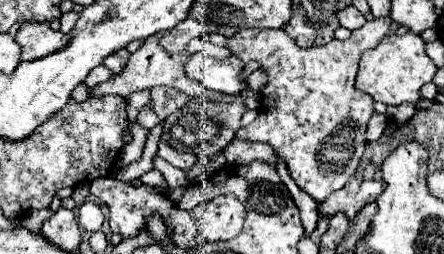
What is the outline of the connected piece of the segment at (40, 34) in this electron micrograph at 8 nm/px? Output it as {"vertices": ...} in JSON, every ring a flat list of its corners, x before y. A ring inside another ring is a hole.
{"vertices":[[24,23,16,41,22,47,22,61,34,61,64,49,70,43,70,35,50,29,48,23]]}

